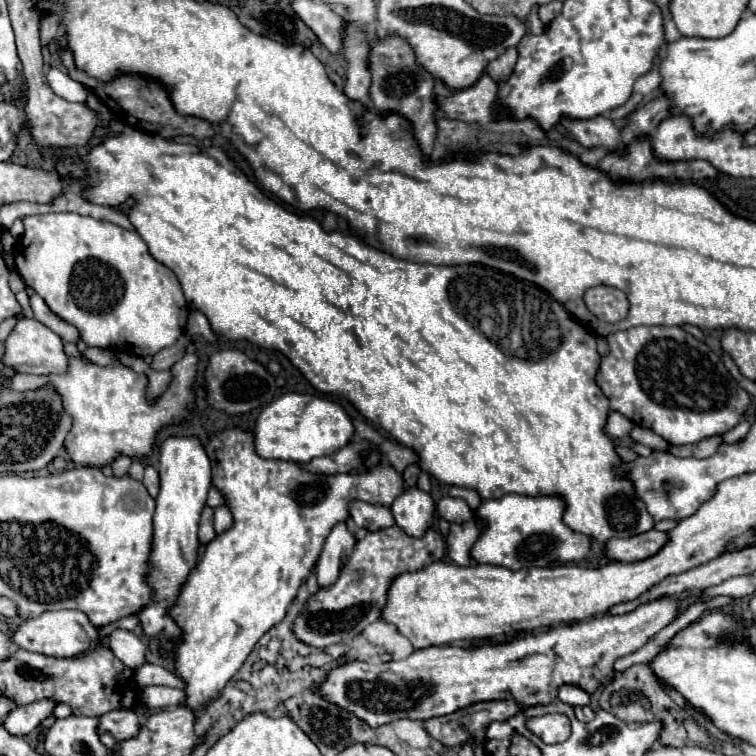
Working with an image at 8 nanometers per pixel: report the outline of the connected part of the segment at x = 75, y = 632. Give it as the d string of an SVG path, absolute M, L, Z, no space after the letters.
M54 610L54 612L44 612L42 616L32 620L24 620L16 628L12 640L24 650L38 652L44 656L56 656L56 658L76 658L86 650L92 650L96 642L100 644L98 628L80 610Z

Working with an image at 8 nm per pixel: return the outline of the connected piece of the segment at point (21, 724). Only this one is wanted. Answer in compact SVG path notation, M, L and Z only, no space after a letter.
M38 700L26 706L16 708L14 712L10 712L10 716L6 716L6 724L4 728L14 734L14 736L26 736L30 734L44 718L48 718L52 714L52 710L56 708L58 702L54 700Z

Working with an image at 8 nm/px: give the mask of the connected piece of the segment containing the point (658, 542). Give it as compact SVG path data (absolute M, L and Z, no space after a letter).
M650 530L632 538L612 538L606 544L606 556L618 562L640 562L646 560L654 554L658 554L664 544L668 542L668 534L666 532L658 532L658 530Z

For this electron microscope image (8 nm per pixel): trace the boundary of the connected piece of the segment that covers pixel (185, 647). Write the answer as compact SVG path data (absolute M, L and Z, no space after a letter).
M230 428L212 436L206 454L212 462L212 486L224 496L226 506L234 516L234 524L206 546L202 560L190 572L186 586L170 610L184 630L184 642L176 648L176 668L188 684L186 706L196 712L204 710L206 704L218 696L226 682L244 664L262 634L284 618L298 588L314 570L326 536L338 522L348 520L348 504L362 500L368 504L392 506L404 490L402 474L390 464L378 464L372 470L352 474L314 474L298 462L264 460L254 450L254 434L244 428Z

